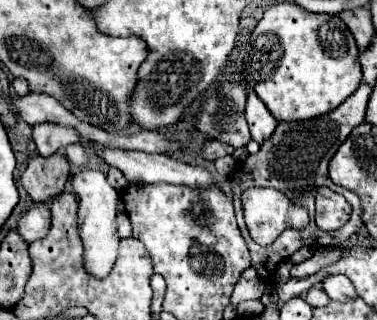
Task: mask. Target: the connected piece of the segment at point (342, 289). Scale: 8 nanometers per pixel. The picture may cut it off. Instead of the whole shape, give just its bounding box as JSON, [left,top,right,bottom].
[322,275,358,301]

